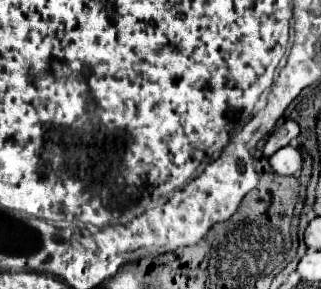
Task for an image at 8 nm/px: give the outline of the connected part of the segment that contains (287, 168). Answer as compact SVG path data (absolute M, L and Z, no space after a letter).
M286 145L286 147L278 149L268 161L270 161L270 167L276 175L290 177L290 175L296 175L302 167L302 153L298 147Z

